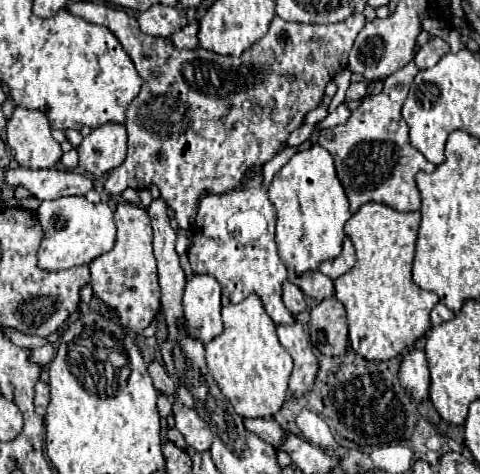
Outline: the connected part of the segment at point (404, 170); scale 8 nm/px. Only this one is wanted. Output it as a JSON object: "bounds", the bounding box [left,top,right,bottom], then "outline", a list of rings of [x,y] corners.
{"bounds":[318,61,436,213],"outline":[[[410,61],[406,67],[384,79],[382,93],[364,97],[360,107],[352,111],[352,117],[344,125],[322,129],[318,133],[318,143],[334,157],[338,179],[344,185],[352,213],[368,201],[384,203],[396,211],[420,209],[420,193],[414,177],[418,171],[434,171],[436,165],[410,145],[408,125],[402,119],[402,105],[416,73],[418,67]]]}

